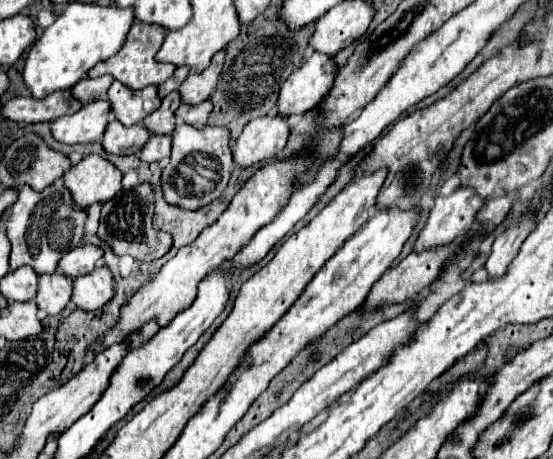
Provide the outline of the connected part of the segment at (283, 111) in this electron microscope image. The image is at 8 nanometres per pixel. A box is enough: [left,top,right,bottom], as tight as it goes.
[276,52,338,118]

